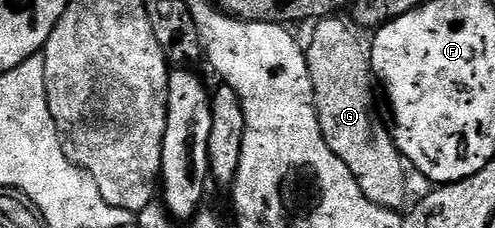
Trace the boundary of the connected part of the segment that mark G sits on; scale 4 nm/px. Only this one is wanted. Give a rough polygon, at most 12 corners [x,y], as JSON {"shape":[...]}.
{"shape":[[355,27],[305,47],[322,135],[367,200],[409,211],[408,163],[374,107]]}

